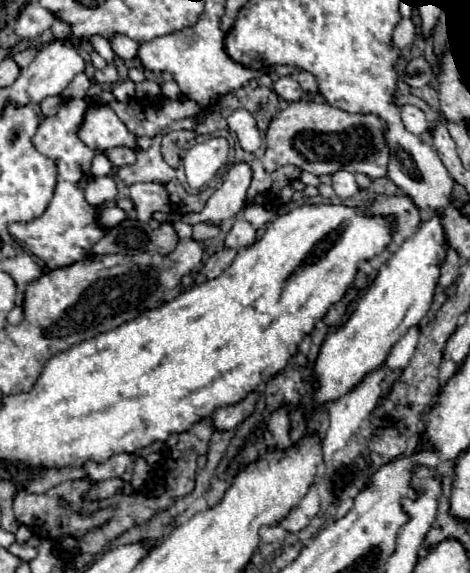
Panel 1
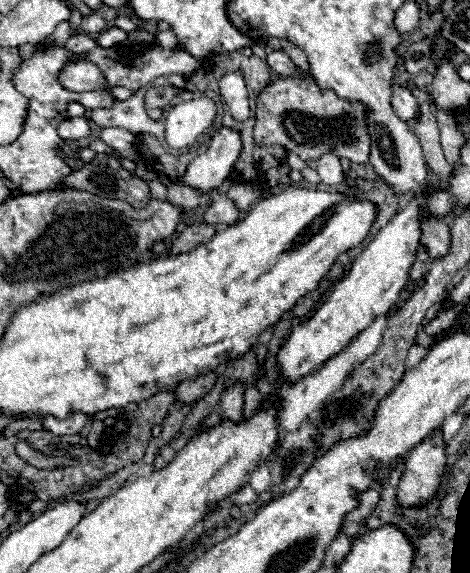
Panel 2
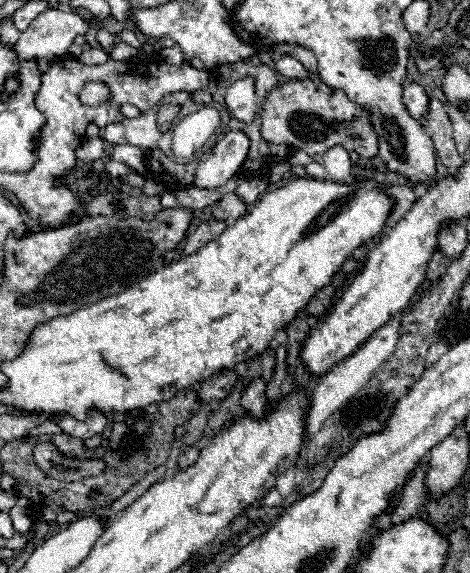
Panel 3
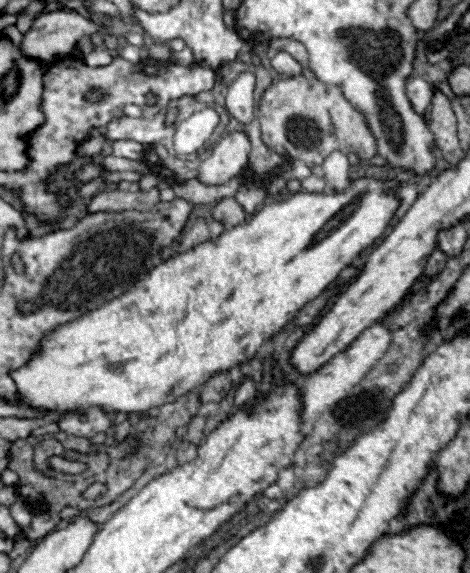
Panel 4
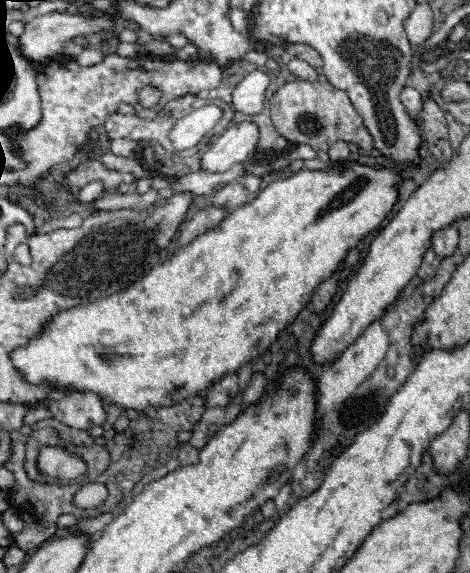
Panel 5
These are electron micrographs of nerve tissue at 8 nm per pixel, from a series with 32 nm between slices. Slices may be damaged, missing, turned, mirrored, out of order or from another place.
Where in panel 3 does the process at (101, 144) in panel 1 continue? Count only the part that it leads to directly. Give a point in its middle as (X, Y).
(95, 94)

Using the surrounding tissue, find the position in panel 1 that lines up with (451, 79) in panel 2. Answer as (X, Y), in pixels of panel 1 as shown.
(457, 89)

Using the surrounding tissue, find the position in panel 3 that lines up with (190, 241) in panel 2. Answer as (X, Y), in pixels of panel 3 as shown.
(200, 241)

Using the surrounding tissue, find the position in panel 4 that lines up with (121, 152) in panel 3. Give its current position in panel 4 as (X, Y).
(122, 150)

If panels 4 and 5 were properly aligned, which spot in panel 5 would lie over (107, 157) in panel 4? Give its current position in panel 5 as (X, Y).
(107, 158)

